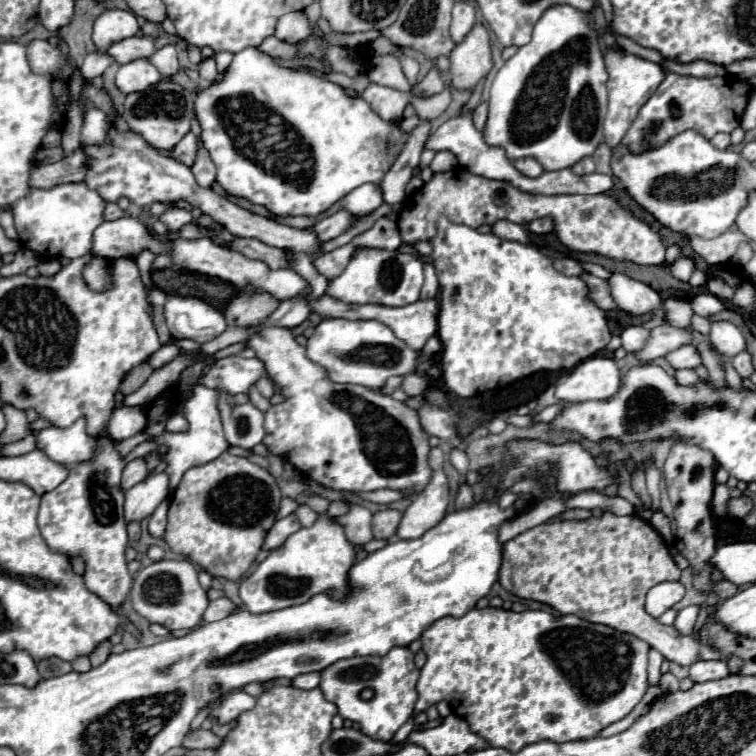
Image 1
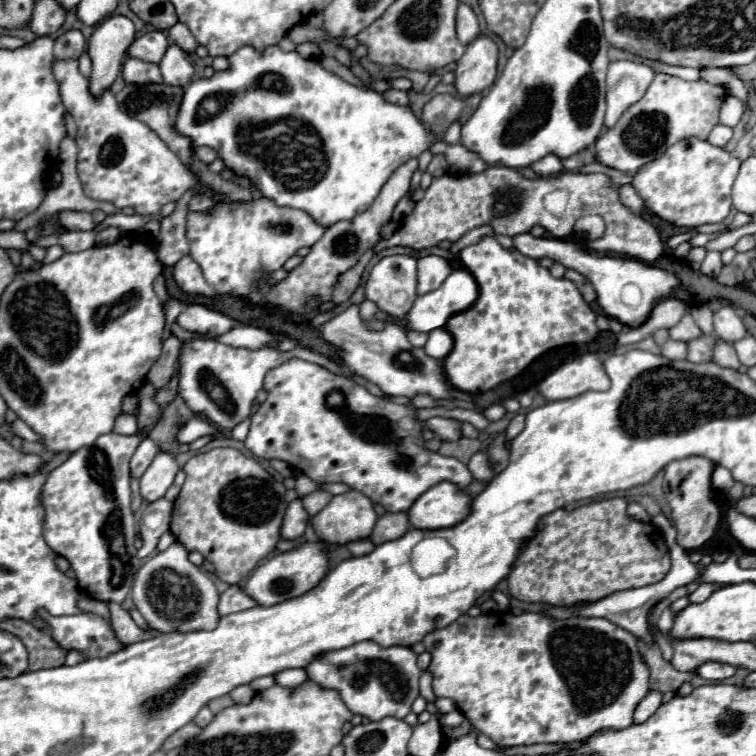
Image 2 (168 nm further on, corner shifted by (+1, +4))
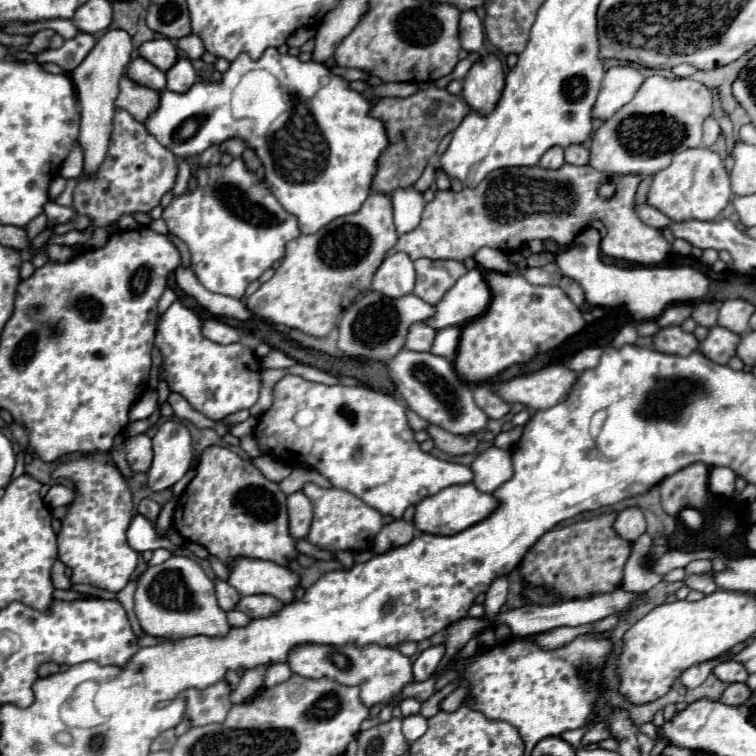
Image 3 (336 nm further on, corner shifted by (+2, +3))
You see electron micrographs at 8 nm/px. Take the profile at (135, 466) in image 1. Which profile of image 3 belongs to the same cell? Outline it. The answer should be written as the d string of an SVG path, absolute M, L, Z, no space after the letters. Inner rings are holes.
M140 433L136 437L128 437L124 441L124 451L126 451L126 461L128 467L136 473L144 473L150 469L152 463L152 441L146 433Z

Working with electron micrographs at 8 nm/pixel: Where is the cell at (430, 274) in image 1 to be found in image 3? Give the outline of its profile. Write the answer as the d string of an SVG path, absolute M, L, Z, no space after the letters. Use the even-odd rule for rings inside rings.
M416 259L414 267L416 267L414 293L420 299L424 299L426 303L432 303L432 305L436 305L436 301L440 301L440 297L444 297L444 293L448 289L452 289L452 285L464 273L468 273L466 265L460 263L460 261Z

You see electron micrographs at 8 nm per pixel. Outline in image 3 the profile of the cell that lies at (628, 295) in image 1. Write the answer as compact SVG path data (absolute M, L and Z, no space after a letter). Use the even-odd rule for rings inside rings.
M594 227L582 231L568 251L556 257L556 265L566 277L576 279L586 293L590 305L624 307L636 321L658 317L668 305L676 301L696 301L708 293L708 277L690 265L680 267L634 267L622 269L606 265L600 259L600 235Z

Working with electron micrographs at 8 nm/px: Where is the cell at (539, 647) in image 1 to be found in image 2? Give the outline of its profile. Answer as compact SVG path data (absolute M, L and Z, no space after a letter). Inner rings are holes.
M489 612L475 618L463 614L453 624L429 632L423 644L431 654L427 672L433 676L435 696L455 700L471 726L499 746L577 742L603 728L623 730L633 724L633 710L649 692L649 666L637 648L637 638L601 618L571 616L557 620L537 612L519 616Z

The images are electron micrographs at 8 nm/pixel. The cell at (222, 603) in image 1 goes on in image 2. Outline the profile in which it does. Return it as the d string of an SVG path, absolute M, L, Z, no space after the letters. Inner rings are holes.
M229 586L221 598L219 598L219 616L227 616L227 614L233 614L233 612L239 612L239 610L247 610L247 608L253 608L255 606L255 600L251 600L239 586Z

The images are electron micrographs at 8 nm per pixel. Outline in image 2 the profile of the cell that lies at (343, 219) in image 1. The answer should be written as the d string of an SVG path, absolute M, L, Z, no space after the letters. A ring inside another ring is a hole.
M261 198L253 202L221 202L215 204L213 214L189 212L187 238L191 242L191 256L201 266L205 280L219 294L245 296L251 292L251 282L261 268L269 272L279 270L303 246L313 246L323 234L325 226L317 224L307 212L281 208L275 202Z

